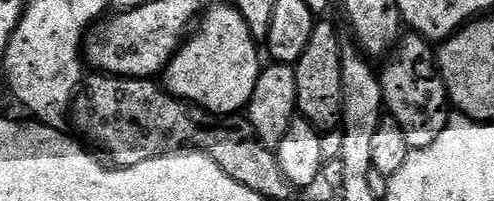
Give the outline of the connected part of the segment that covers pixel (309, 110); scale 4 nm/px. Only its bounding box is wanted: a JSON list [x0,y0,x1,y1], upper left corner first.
[295,19,344,133]

